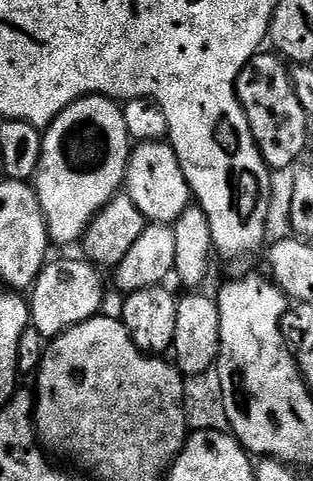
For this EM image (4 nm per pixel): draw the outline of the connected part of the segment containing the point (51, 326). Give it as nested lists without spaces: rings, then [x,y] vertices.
[[[83,258],[52,259],[46,263],[29,296],[31,323],[45,340],[55,338],[71,326],[94,318],[102,311],[107,286],[103,284],[100,274],[98,267]]]

